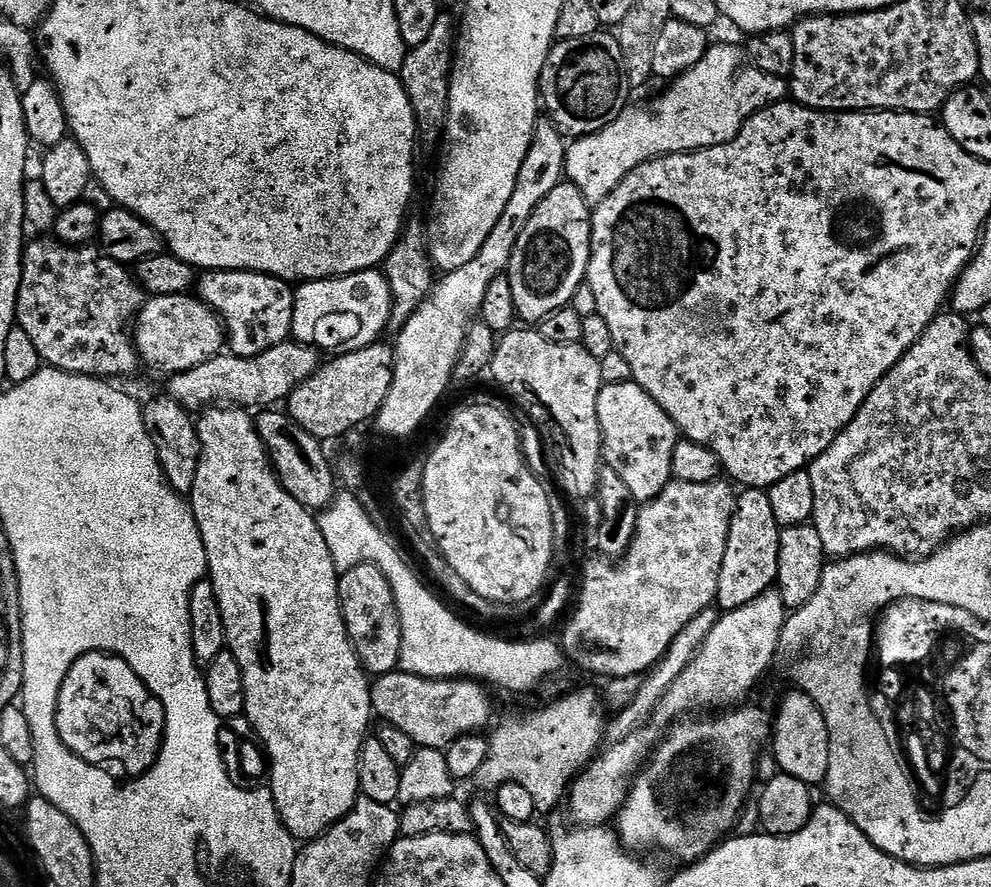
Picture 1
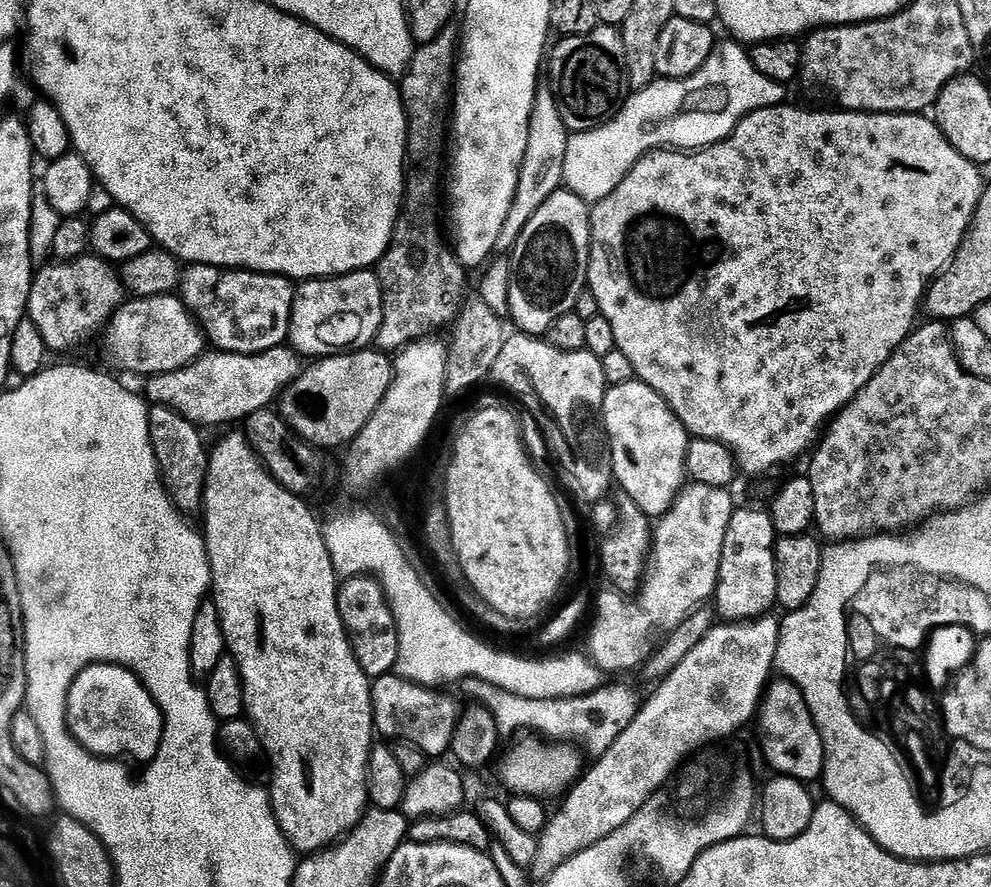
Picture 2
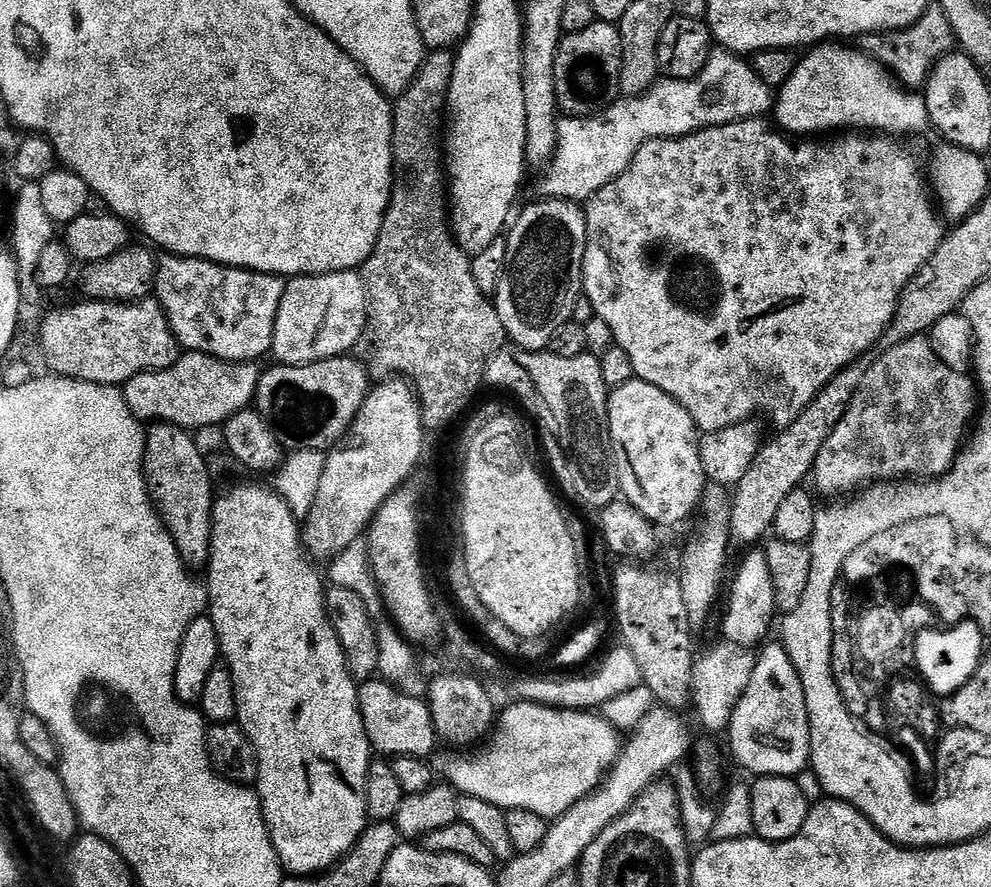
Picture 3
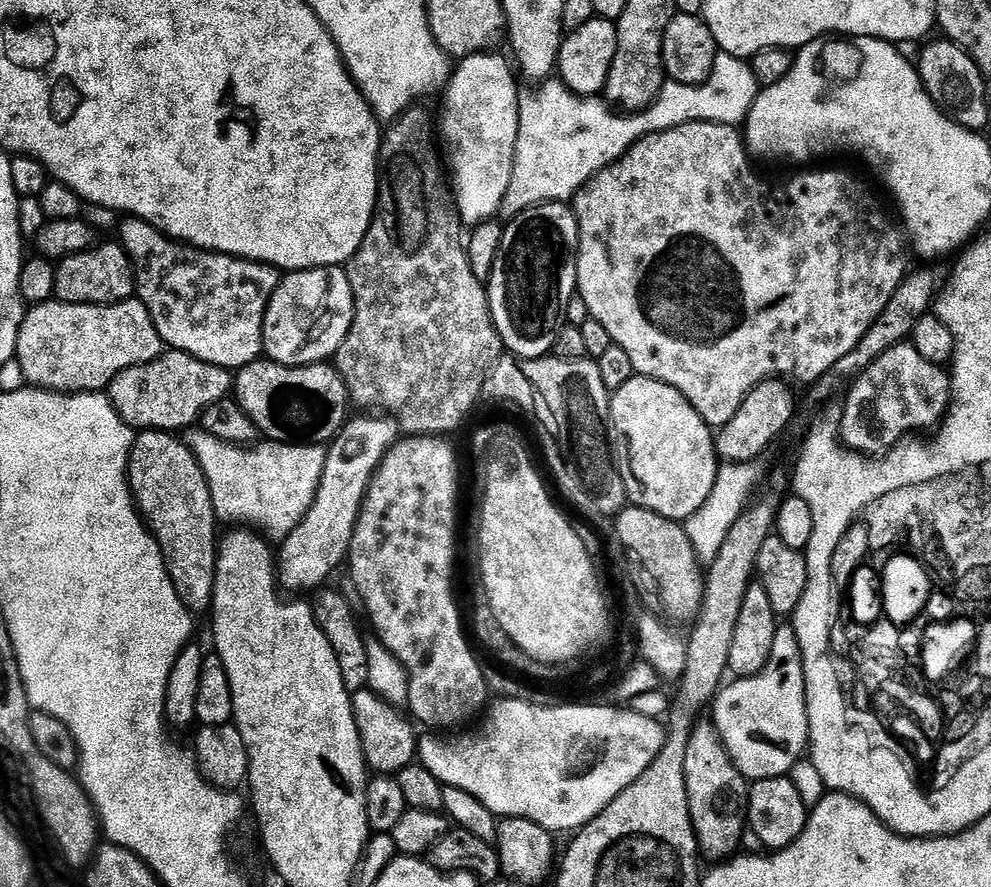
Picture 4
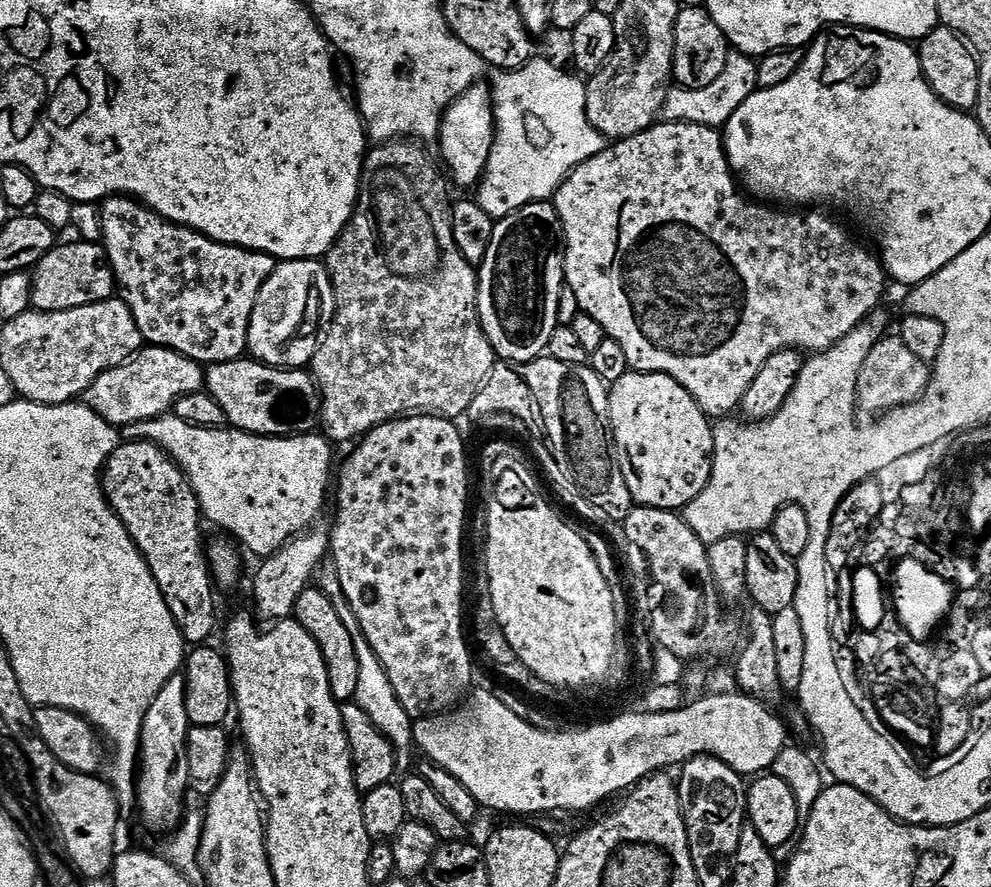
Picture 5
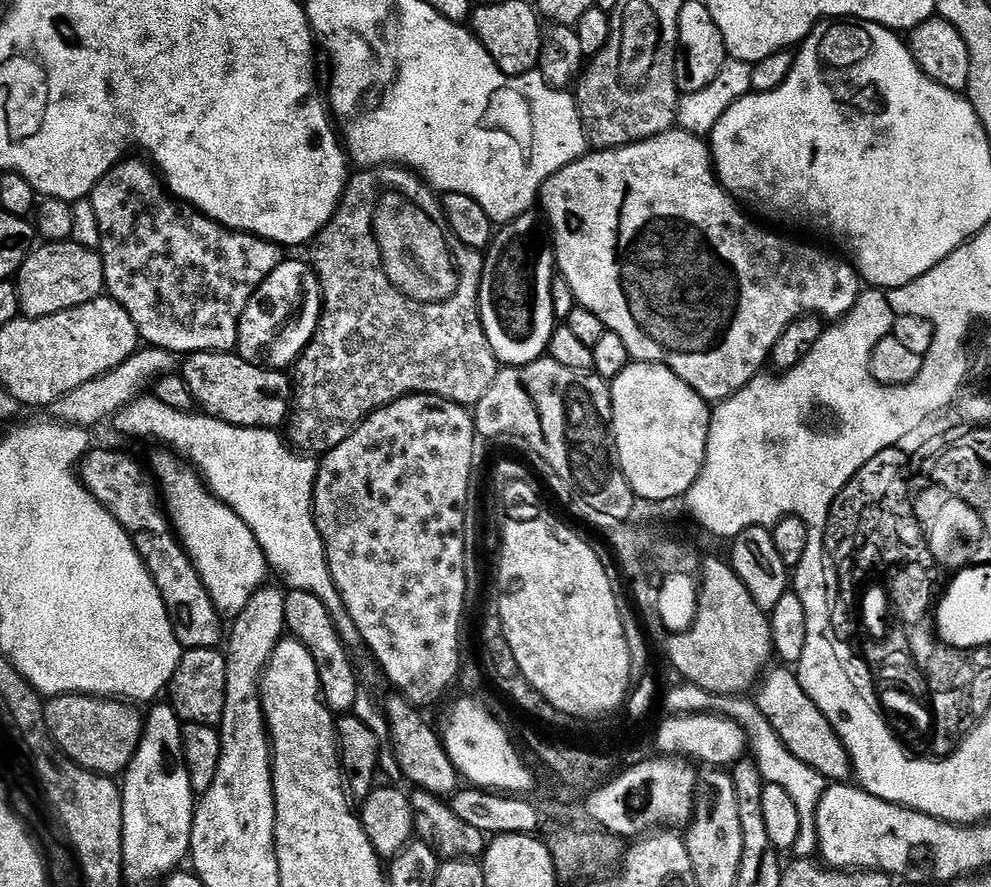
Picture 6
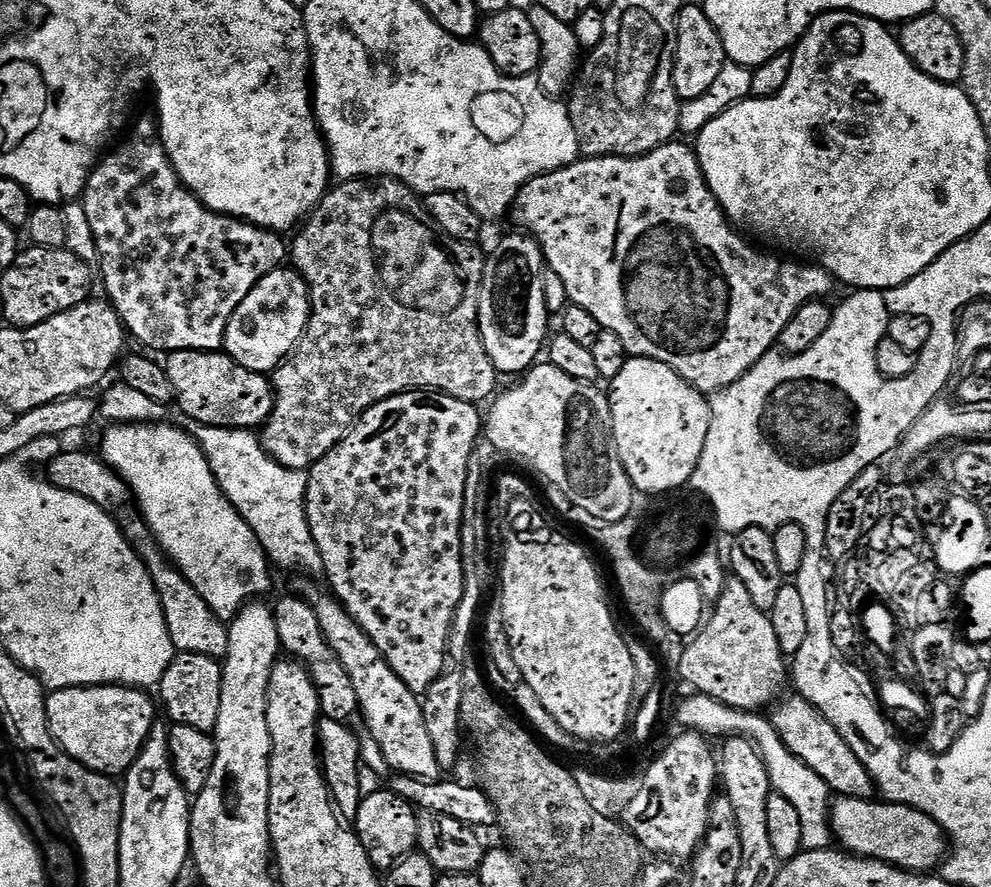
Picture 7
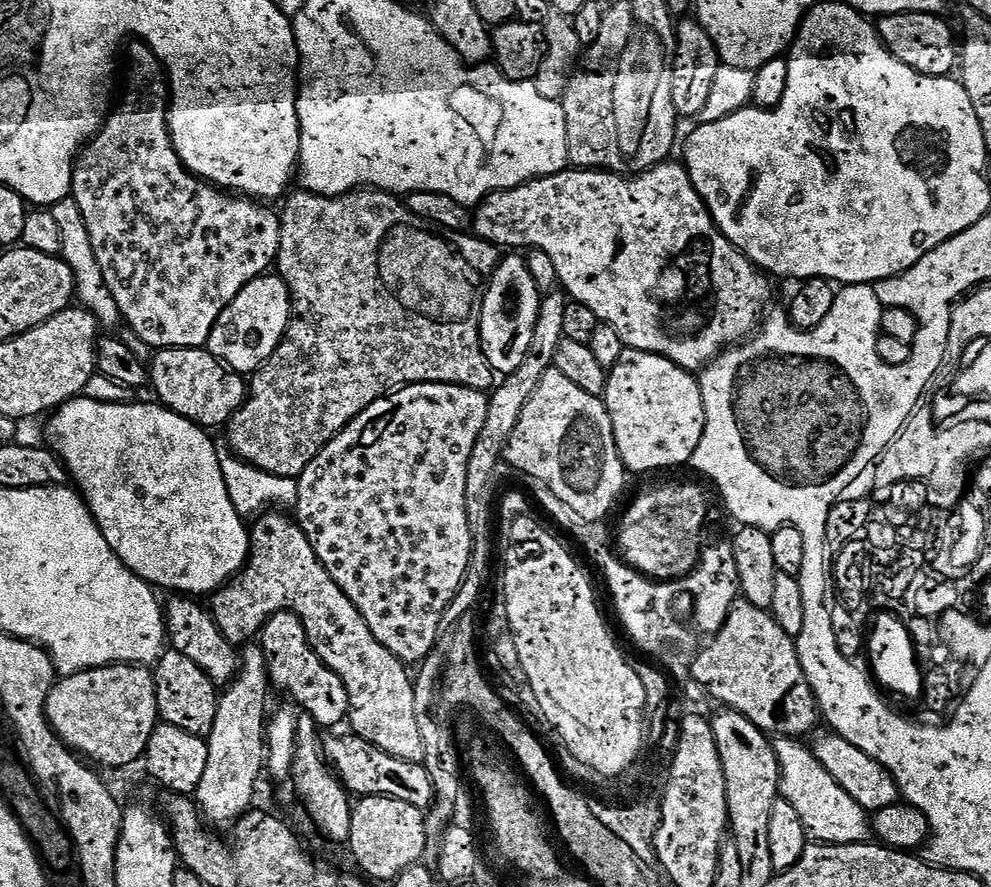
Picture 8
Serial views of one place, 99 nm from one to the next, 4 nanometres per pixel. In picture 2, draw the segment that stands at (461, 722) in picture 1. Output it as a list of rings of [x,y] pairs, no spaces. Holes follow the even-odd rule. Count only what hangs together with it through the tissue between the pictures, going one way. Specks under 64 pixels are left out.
[[[395,674],[375,677],[371,686],[372,722],[375,731],[385,736],[381,736],[385,741],[419,744],[428,750],[451,749],[458,707],[450,697],[443,696],[443,691],[423,688]]]

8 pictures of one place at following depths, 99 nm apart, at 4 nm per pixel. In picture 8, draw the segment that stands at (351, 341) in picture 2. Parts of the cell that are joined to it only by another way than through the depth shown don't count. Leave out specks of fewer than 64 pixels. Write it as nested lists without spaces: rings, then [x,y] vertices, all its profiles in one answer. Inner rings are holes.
[[[265,274],[251,280],[222,310],[207,342],[207,349],[228,368],[241,374],[257,372],[271,358],[282,342],[292,321],[292,296],[288,284],[279,274]]]

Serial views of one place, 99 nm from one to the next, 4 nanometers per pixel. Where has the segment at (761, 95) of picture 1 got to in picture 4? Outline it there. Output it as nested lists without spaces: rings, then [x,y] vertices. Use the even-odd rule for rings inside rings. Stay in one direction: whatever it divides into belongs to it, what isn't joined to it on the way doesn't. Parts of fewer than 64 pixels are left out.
[[[720,52],[714,62],[710,78],[701,84],[683,84],[677,80],[668,80],[662,86],[658,98],[649,108],[640,112],[617,114],[603,99],[585,98],[570,91],[568,85],[559,78],[549,78],[539,85],[537,92],[521,95],[520,117],[518,118],[518,136],[514,146],[512,173],[505,197],[501,200],[499,215],[504,218],[516,216],[522,210],[534,204],[549,202],[568,202],[595,178],[606,166],[623,158],[642,138],[655,132],[680,128],[690,122],[710,122],[711,124],[743,125],[760,92],[761,85],[754,78],[754,70],[747,59]]]

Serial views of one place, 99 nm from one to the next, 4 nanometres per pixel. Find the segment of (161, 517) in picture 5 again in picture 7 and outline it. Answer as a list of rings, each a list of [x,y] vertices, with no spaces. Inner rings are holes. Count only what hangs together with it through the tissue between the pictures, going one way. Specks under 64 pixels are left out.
[[[62,450],[55,458],[47,461],[47,468],[46,479],[48,483],[97,504],[103,512],[107,512],[124,529],[129,537],[147,537],[149,535],[148,524],[140,515],[140,509],[136,501],[133,500],[132,493],[128,491],[119,474],[108,464],[105,464],[95,451],[68,452],[68,450]],[[163,554],[143,557],[146,570],[154,582],[154,590],[160,599],[162,614],[166,618],[166,626],[170,630],[170,638],[177,652],[189,652],[190,654],[206,654],[210,658],[223,661],[228,653],[228,624],[219,620],[206,606],[206,598],[190,586],[190,582],[175,568],[172,561]]]

